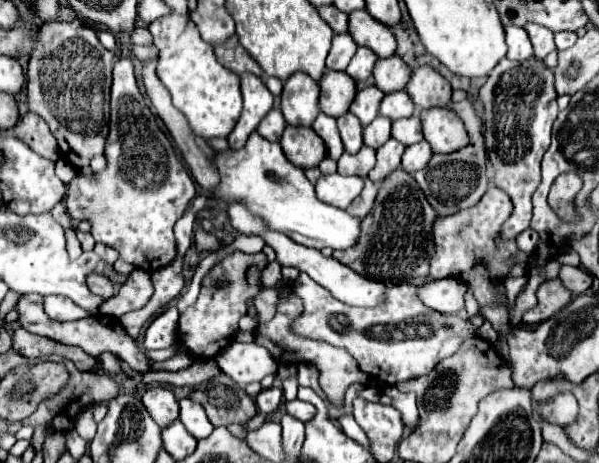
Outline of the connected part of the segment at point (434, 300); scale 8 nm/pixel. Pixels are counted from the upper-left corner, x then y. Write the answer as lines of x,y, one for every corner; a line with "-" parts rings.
443,278
439,282
425,282
417,286
417,294
425,306
441,312
441,314
457,314
465,308
465,292
467,286
463,282
455,282
455,278

